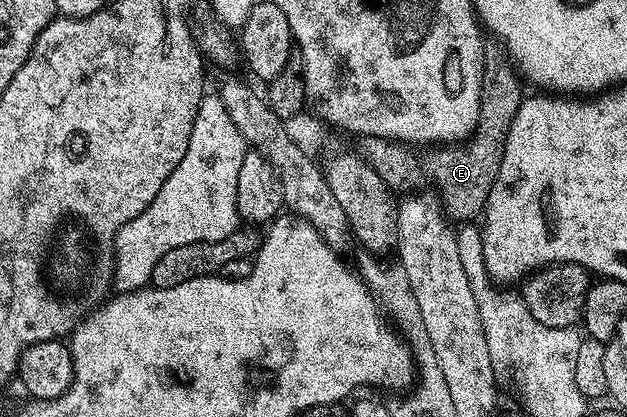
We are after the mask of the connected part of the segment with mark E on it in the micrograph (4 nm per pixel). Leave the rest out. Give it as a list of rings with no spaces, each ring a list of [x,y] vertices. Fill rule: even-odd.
[[[487,47],[484,52],[480,118],[469,138],[461,142],[442,142],[437,146],[419,146],[379,136],[363,136],[360,140],[362,159],[384,174],[390,189],[399,190],[398,188],[404,187],[405,184],[412,183],[414,176],[418,180],[431,180],[438,187],[437,195],[449,219],[454,222],[468,222],[485,213],[488,194],[496,182],[496,174],[500,174],[506,135],[524,99],[524,80],[519,69],[510,52],[498,48]]]

